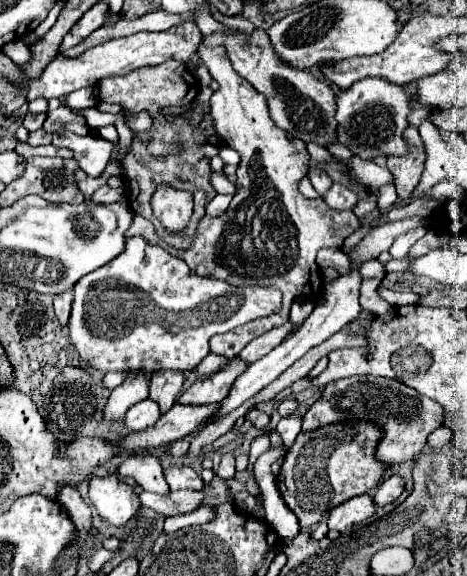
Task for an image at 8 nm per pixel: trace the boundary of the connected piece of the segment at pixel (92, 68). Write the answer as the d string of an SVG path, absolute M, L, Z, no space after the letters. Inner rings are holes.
M184 21L180 25L174 25L166 31L140 31L134 35L126 35L120 39L112 39L106 41L98 47L88 49L86 53L82 53L76 59L64 59L64 57L56 57L46 71L42 73L40 79L36 81L28 81L28 101L36 99L36 97L66 97L68 93L80 89L80 87L90 87L96 85L100 79L104 79L106 75L126 75L130 71L136 71L140 67L148 67L148 65L160 65L168 59L178 59L182 63L186 63L196 51L198 45L202 43L202 33L198 31L198 27L190 21Z

